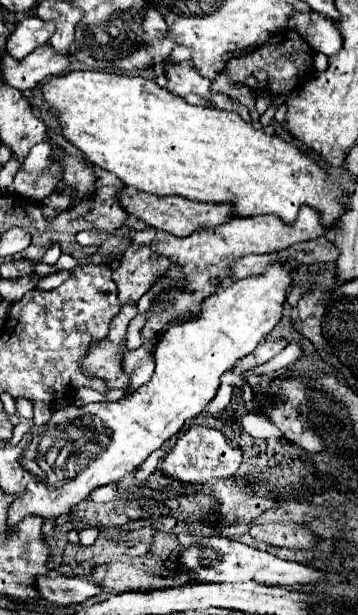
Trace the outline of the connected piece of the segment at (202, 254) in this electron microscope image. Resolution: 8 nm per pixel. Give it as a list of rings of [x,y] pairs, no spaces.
[[[301,205],[295,223],[283,223],[275,215],[259,215],[259,217],[233,217],[231,221],[227,221],[223,225],[217,225],[217,227],[211,227],[211,229],[199,229],[199,231],[191,233],[189,237],[175,237],[171,233],[155,231],[151,227],[135,231],[135,235],[131,237],[135,243],[151,245],[155,249],[155,253],[171,257],[173,263],[181,263],[183,271],[185,271],[185,277],[181,281],[173,283],[173,285],[185,283],[185,293],[179,295],[175,299],[175,303],[165,309],[163,315],[149,313],[149,321],[141,331],[143,339],[149,339],[157,331],[165,329],[165,325],[175,315],[185,315],[183,321],[195,317],[199,313],[201,301],[205,297],[209,297],[211,293],[215,293],[215,289],[209,285],[209,279],[211,277],[219,277],[219,281],[227,279],[231,275],[231,265],[233,265],[235,259],[249,255],[249,253],[275,253],[275,251],[287,249],[295,243],[301,243],[301,241],[307,241],[307,239],[317,239],[321,235],[329,235],[329,229],[335,229],[335,227],[325,227],[323,217],[317,209],[313,209],[309,205]]]

